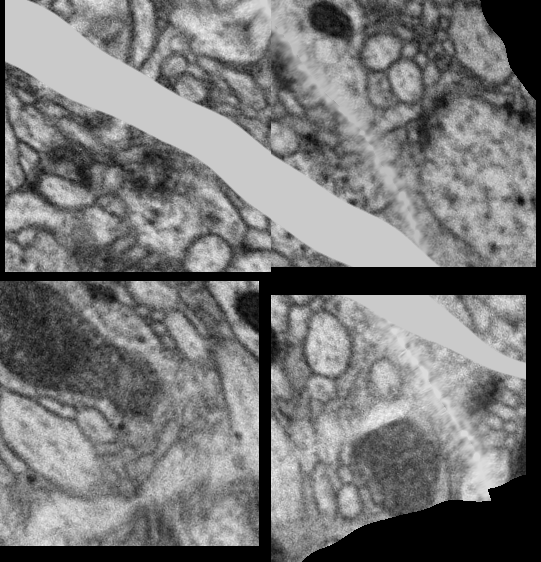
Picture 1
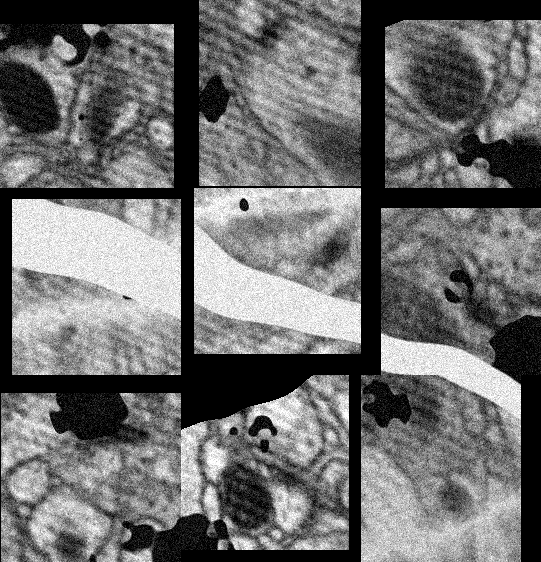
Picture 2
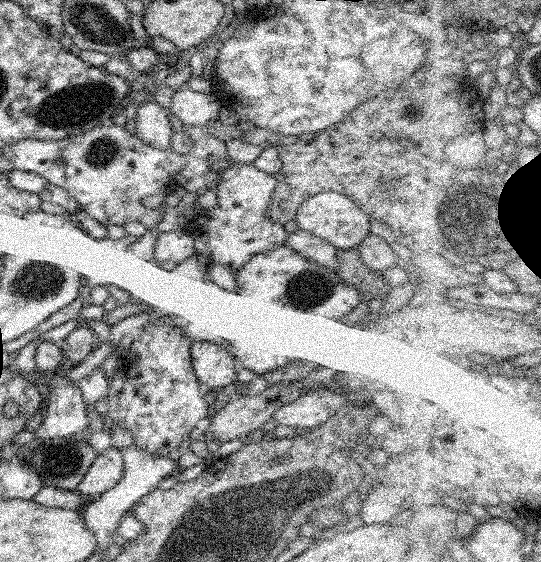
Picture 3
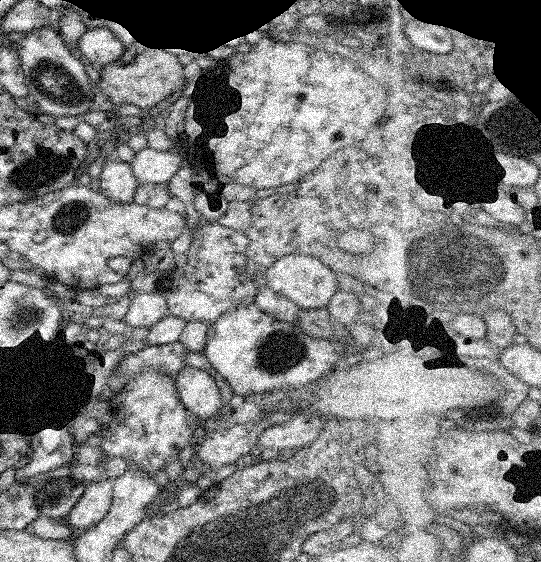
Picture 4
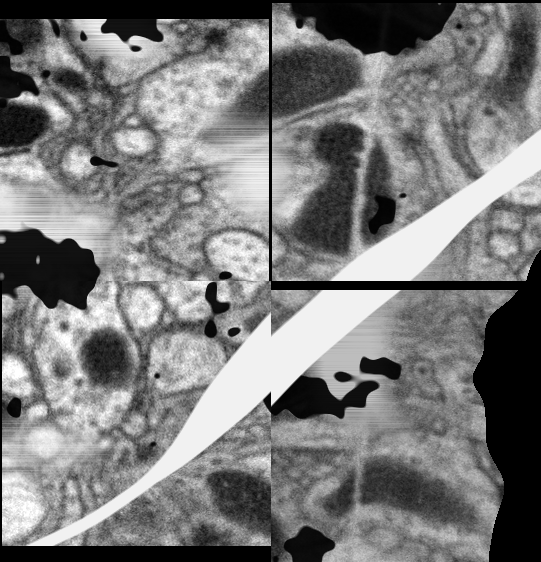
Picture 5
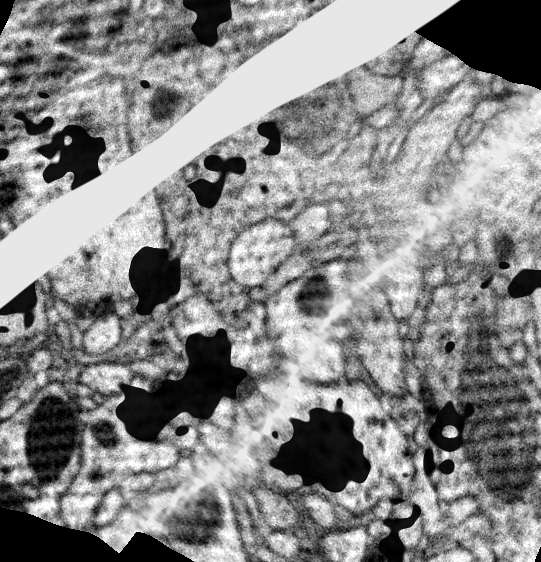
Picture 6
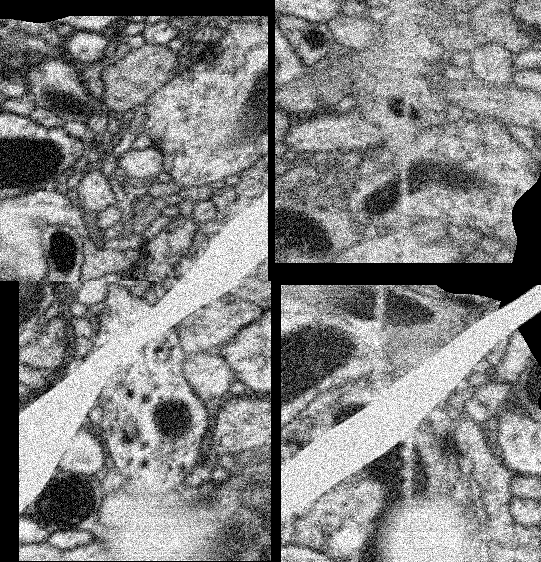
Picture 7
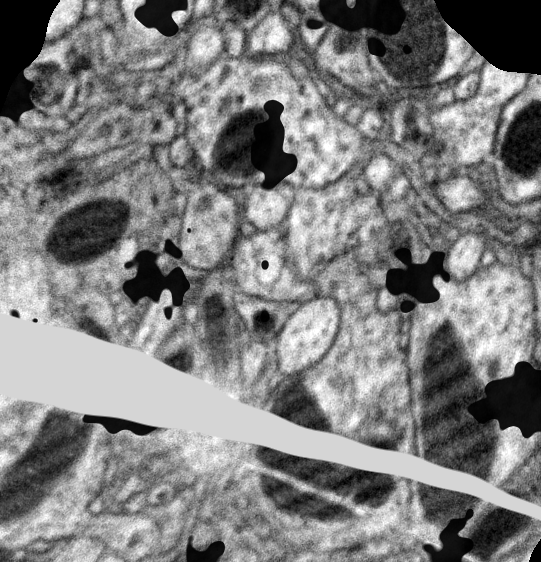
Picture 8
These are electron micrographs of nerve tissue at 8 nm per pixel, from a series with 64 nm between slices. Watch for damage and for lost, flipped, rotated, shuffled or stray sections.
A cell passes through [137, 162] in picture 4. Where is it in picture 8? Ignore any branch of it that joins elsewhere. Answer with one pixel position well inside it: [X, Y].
[465, 253]

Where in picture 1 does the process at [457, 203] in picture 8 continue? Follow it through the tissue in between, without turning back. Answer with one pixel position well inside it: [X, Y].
[380, 51]

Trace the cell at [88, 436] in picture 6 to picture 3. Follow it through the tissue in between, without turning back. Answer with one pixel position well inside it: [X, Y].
[108, 171]

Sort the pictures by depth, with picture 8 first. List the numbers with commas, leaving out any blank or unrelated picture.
8, 5, 7, 2, 6, 3, 4, 1

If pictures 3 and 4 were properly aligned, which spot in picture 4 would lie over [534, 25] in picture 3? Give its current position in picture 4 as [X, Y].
[492, 83]

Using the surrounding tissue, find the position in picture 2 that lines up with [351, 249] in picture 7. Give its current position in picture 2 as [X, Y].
[409, 482]

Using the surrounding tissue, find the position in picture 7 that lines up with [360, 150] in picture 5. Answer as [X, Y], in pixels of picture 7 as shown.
[402, 464]

